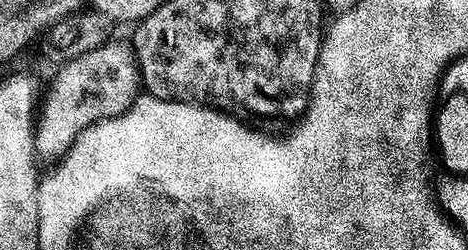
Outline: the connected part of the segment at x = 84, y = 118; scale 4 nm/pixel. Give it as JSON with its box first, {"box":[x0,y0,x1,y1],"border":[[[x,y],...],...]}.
{"box":[36,41,140,156],"border":[[[108,41],[92,52],[84,52],[84,56],[61,63],[59,70],[36,134],[37,149],[55,156],[65,154],[89,126],[120,116],[140,97],[140,67],[129,41]]]}

